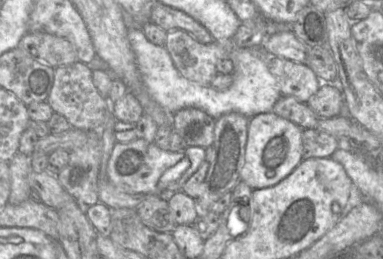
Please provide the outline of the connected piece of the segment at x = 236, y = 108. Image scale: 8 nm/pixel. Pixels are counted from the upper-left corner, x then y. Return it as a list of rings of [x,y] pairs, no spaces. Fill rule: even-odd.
[[[130,27],[128,39],[149,95],[170,114],[184,108],[197,108],[214,119],[230,112],[240,113],[250,119],[257,114],[271,112],[282,96],[275,77],[268,69],[267,55],[261,49],[233,48],[229,53],[233,63],[233,82],[228,89],[218,91],[210,85],[200,85],[183,77],[174,66],[166,47],[151,43],[141,27]]]

